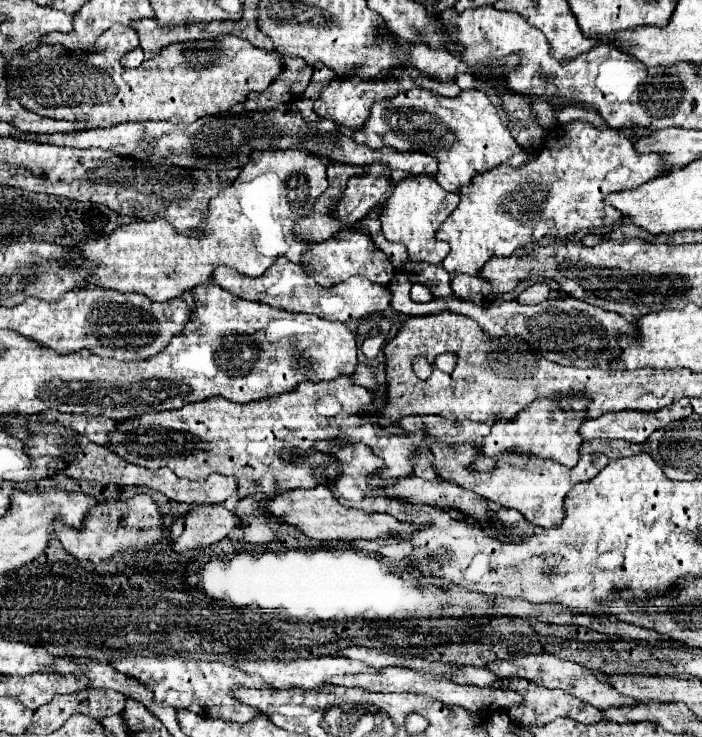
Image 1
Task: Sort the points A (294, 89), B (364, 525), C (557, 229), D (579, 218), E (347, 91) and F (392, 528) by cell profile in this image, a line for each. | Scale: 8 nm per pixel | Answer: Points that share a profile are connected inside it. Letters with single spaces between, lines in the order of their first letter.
A
B F
C D
E

